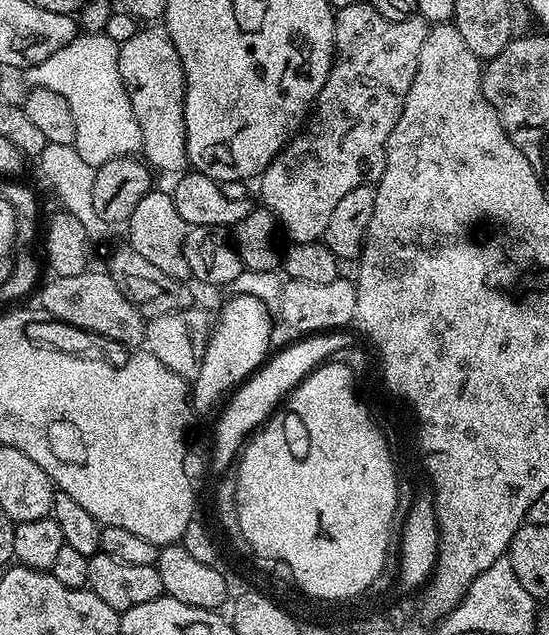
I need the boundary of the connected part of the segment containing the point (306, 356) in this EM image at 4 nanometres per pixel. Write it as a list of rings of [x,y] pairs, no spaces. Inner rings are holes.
[[[334,331],[334,332],[322,332],[312,335],[304,336],[299,340],[291,343],[290,345],[280,348],[275,354],[275,357],[270,356],[267,362],[264,362],[257,371],[251,374],[250,377],[245,379],[226,400],[226,407],[222,411],[216,425],[215,433],[213,435],[213,459],[209,461],[209,467],[220,475],[226,474],[225,472],[234,461],[238,458],[244,443],[248,440],[248,437],[257,428],[260,428],[263,423],[267,421],[274,414],[274,411],[278,408],[278,405],[290,394],[292,388],[298,385],[310,371],[314,371],[316,367],[325,363],[328,357],[338,351],[338,349],[345,349],[355,343],[355,337],[349,334],[349,331]]]

